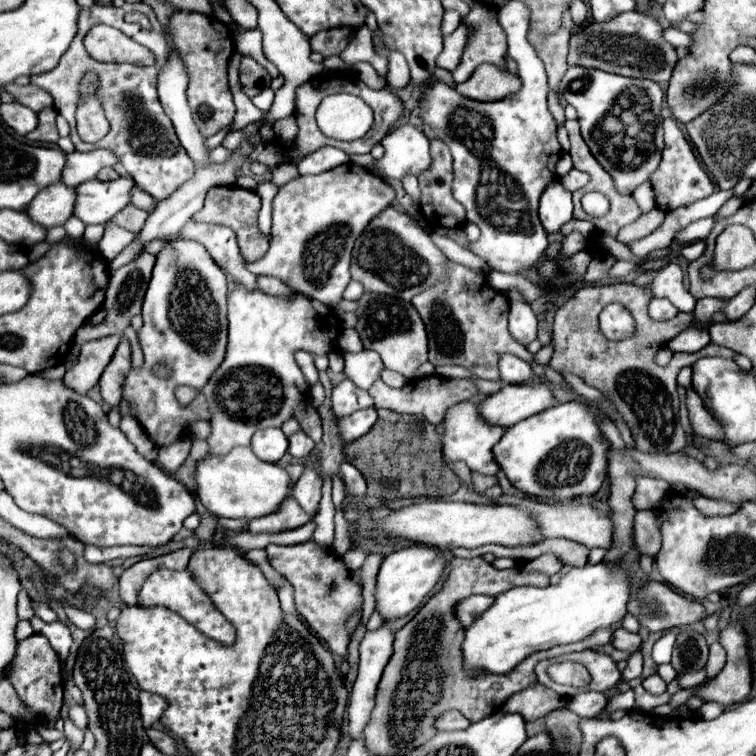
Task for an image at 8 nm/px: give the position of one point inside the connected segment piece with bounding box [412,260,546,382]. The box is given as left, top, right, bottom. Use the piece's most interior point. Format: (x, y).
(465, 318)

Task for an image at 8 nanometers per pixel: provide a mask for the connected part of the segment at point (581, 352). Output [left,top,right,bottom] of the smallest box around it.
[552,284,736,452]

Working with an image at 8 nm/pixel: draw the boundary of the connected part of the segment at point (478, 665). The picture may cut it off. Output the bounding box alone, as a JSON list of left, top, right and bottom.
[460,564,630,674]

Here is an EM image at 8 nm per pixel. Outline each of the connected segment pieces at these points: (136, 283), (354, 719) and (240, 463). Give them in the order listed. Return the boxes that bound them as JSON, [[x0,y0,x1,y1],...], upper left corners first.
[[74,254,156,344],[348,624,394,740],[194,448,288,518]]

